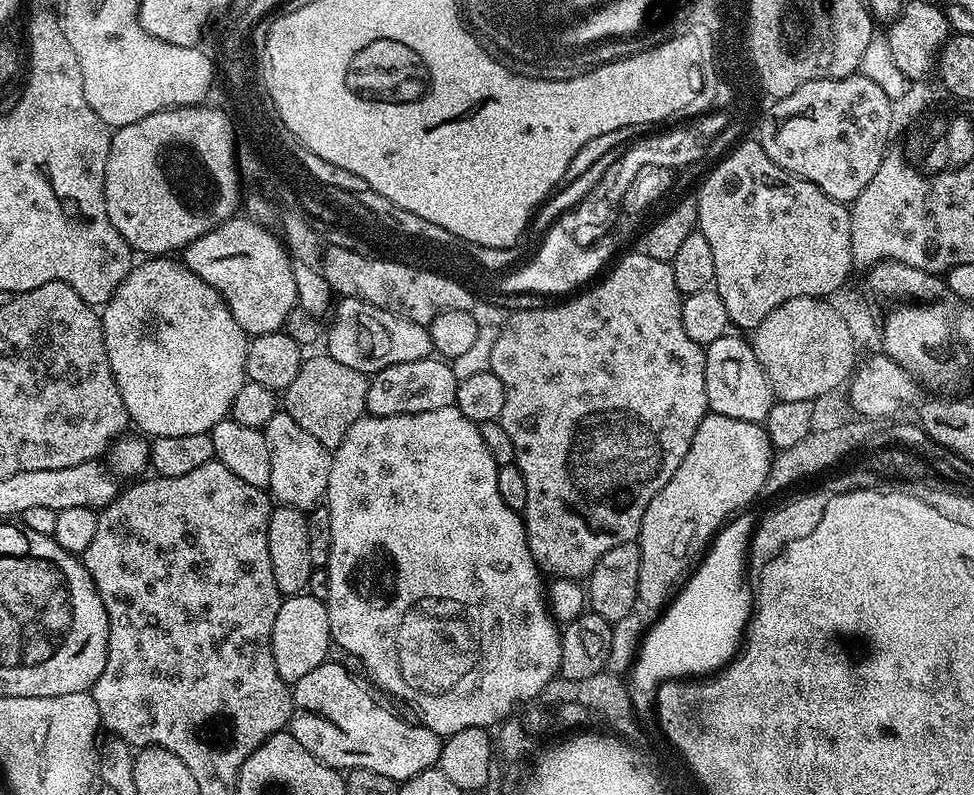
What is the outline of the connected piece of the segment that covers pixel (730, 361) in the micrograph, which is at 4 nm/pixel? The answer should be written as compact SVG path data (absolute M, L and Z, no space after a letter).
M726 334L704 348L706 358L706 398L708 399L709 413L717 412L726 418L742 418L742 422L764 422L774 403L772 387L754 354L751 343L740 336Z

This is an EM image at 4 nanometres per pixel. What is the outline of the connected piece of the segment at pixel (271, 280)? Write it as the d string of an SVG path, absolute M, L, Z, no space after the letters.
M237 214L231 220L222 222L214 230L202 234L202 238L190 242L182 252L183 263L187 264L191 272L198 274L198 278L202 278L202 282L206 282L210 286L214 286L214 290L218 290L218 294L226 302L234 322L238 322L238 326L242 326L242 330L248 333L249 337L281 331L290 310L297 307L296 287L292 273L293 261L286 253L277 233L267 232L264 228L267 227L263 223L257 222L247 215Z

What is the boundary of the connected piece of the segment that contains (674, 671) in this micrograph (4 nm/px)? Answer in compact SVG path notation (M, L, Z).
M752 510L741 511L720 529L713 537L707 552L689 575L682 592L675 595L664 615L645 633L641 647L632 667L632 684L627 687L635 717L642 718L654 710L657 690L667 680L704 676L727 665L739 649L747 623L751 619L753 596L746 573L746 557L751 538L758 522Z

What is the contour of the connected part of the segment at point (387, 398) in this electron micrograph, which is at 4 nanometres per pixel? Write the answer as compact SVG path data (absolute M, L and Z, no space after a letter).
M435 355L418 362L398 362L371 373L364 411L370 416L397 416L450 408L456 403L457 383L451 363Z

